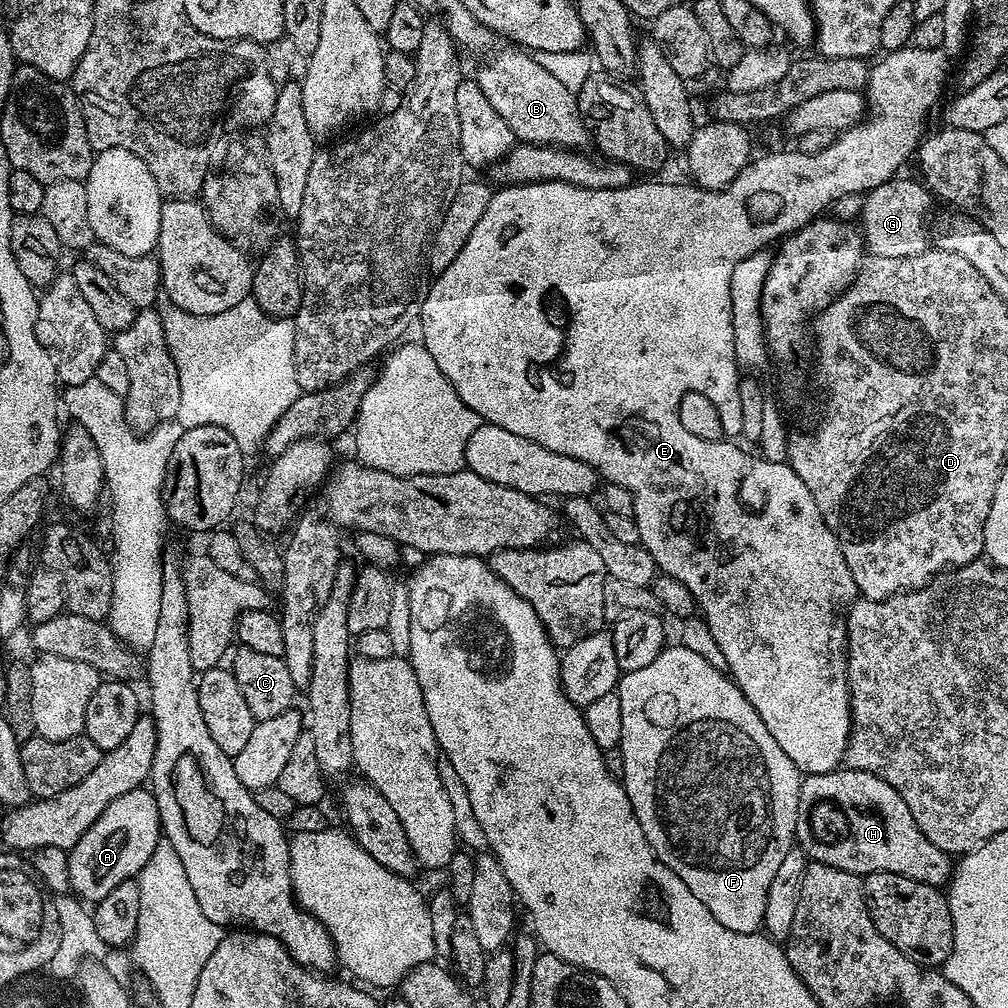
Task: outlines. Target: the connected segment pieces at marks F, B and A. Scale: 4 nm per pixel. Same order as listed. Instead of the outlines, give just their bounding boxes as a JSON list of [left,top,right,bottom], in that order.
[[618,646,802,934],[474,46,590,150],[68,786,161,902]]

